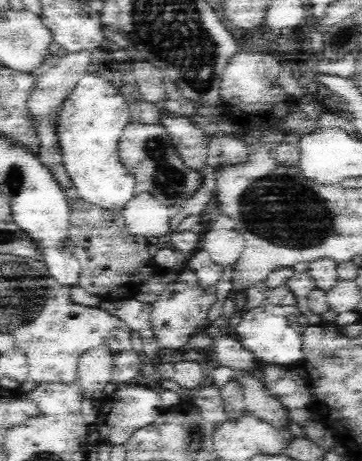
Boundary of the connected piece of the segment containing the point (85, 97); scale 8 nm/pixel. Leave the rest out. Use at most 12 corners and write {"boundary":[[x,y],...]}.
{"boundary":[[83,74],[53,118],[79,196],[123,216],[135,176],[119,156],[129,104]]}

